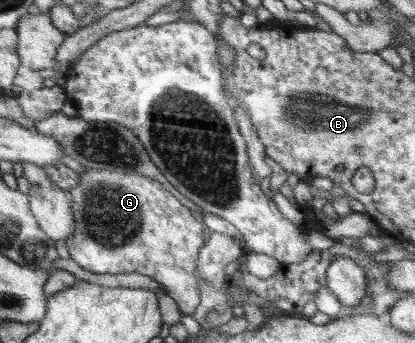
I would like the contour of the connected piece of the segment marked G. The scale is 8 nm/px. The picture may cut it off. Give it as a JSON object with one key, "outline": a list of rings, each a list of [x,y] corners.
{"outline":[[[84,170],[79,180],[69,189],[71,210],[74,216],[75,230],[67,240],[70,258],[82,269],[98,274],[128,274],[138,272],[155,279],[163,285],[183,314],[192,315],[200,303],[196,262],[199,251],[204,247],[204,227],[197,221],[188,207],[182,205],[163,185],[155,179],[124,173],[118,170]]]}

